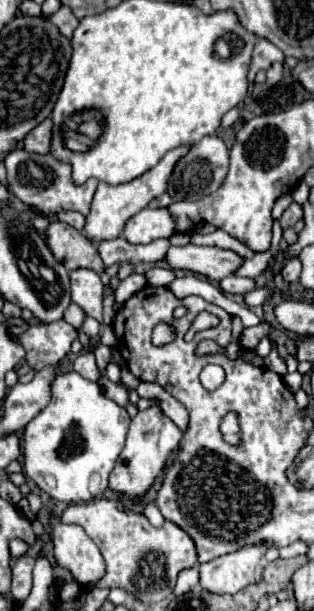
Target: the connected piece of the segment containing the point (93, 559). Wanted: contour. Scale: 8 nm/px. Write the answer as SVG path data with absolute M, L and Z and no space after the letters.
M53 513L49 515L51 543L55 547L55 559L65 565L81 585L91 585L105 571L105 561L95 541L79 525L63 523Z

